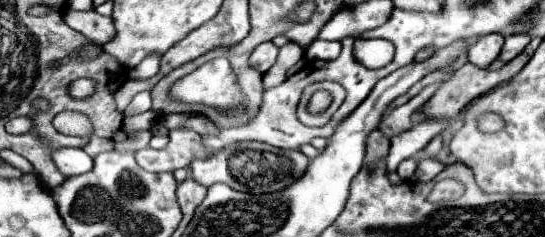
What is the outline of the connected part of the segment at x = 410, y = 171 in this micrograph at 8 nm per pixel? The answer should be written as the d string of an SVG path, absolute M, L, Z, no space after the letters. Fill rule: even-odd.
M410 158L401 162L396 172L402 180L408 180L414 175L416 167L417 164L415 160Z

